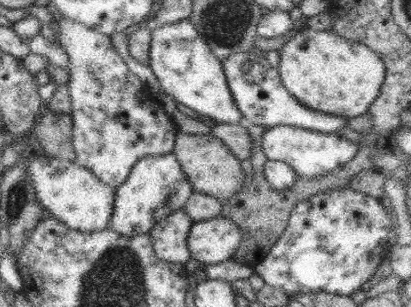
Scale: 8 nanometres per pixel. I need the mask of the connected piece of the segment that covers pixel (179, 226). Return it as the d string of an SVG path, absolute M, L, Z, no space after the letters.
M181 209L158 221L148 233L159 260L186 264L191 254L186 242L194 220Z

